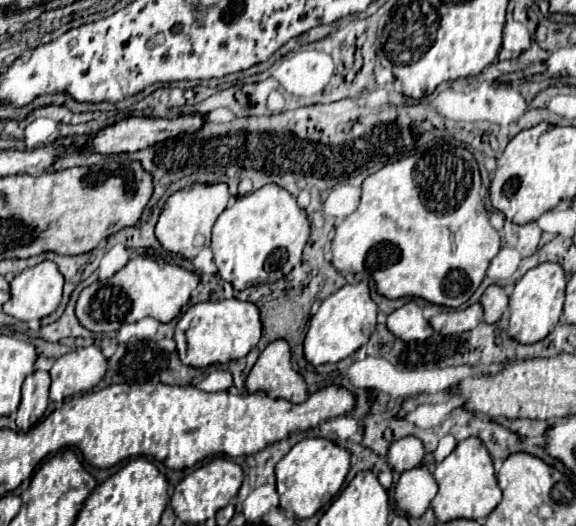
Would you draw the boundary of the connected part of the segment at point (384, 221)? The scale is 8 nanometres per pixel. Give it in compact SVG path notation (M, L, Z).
M434 146L424 154L414 154L384 166L364 180L360 206L336 226L332 266L340 272L370 276L376 288L380 288L378 294L390 300L422 298L430 304L460 308L476 292L492 258L502 248L500 234L490 226L480 188L478 164L472 152L462 146Z

